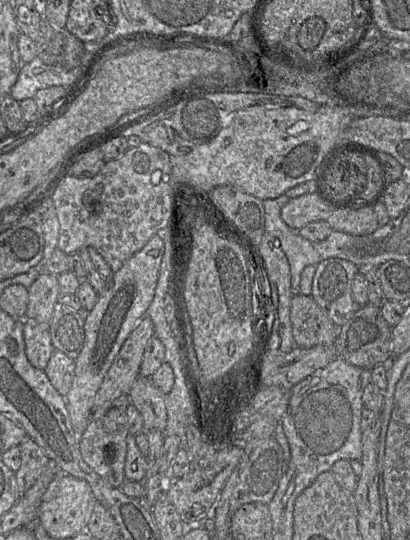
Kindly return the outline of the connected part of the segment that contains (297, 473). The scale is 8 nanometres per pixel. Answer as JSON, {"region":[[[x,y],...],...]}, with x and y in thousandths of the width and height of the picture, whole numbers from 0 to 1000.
{"region":[[[822,661],[712,717],[700,759],[685,776],[710,835],[707,861],[693,874],[707,898],[688,924],[690,933],[707,919],[722,930],[729,917],[783,876],[805,872],[820,854],[883,850],[883,731],[902,707],[905,685]]]}

